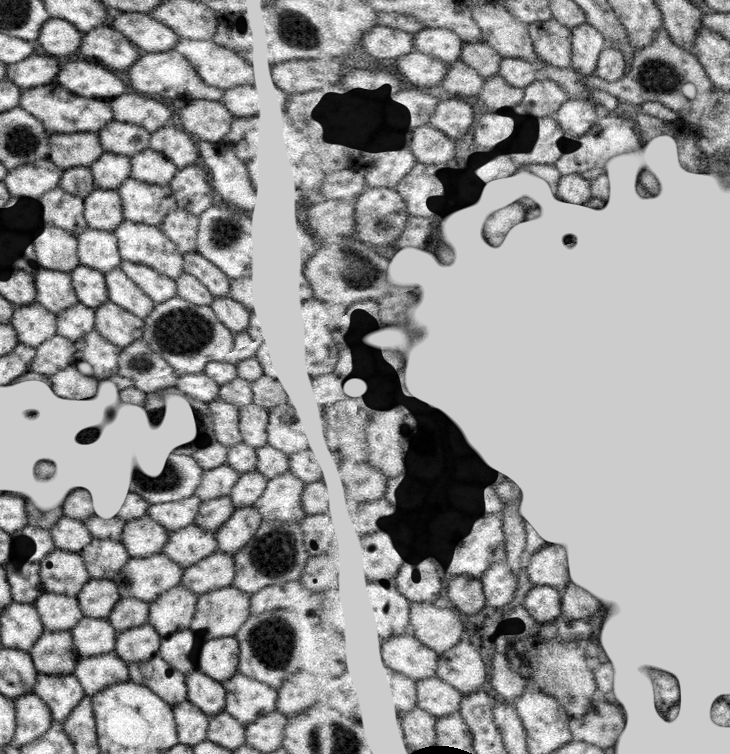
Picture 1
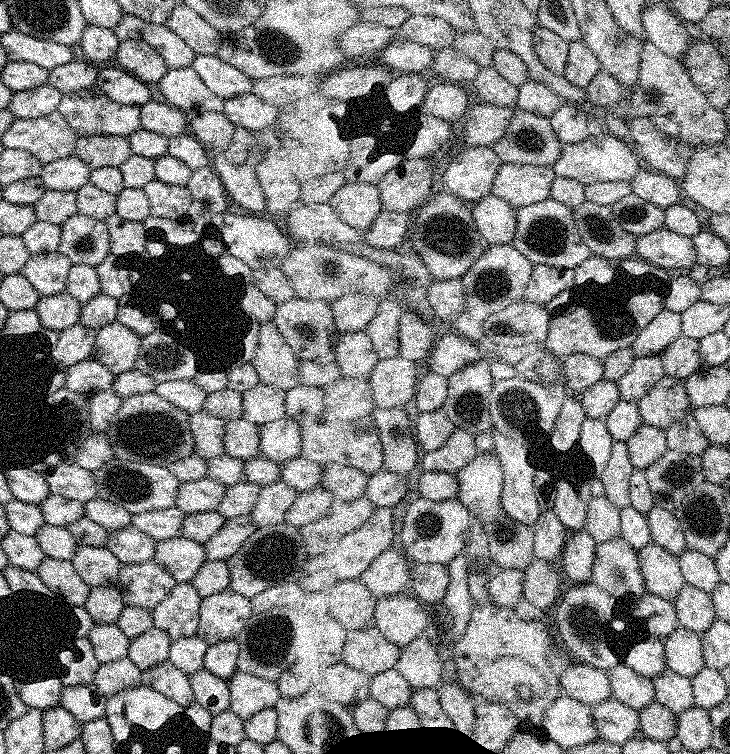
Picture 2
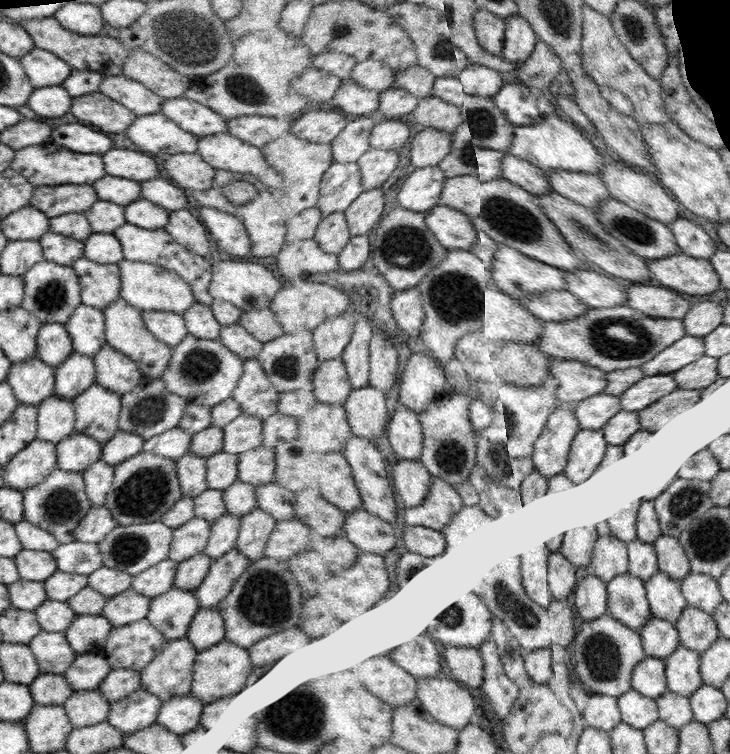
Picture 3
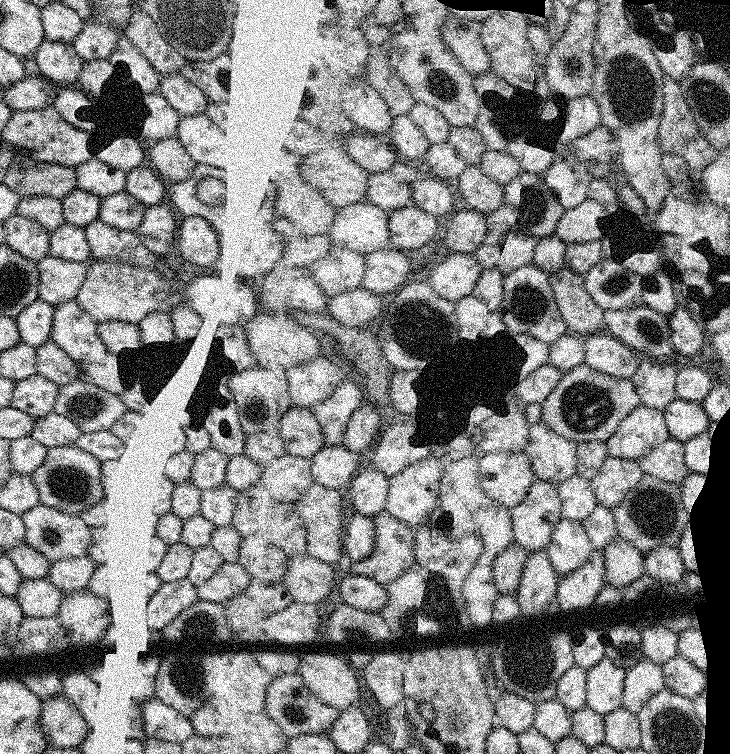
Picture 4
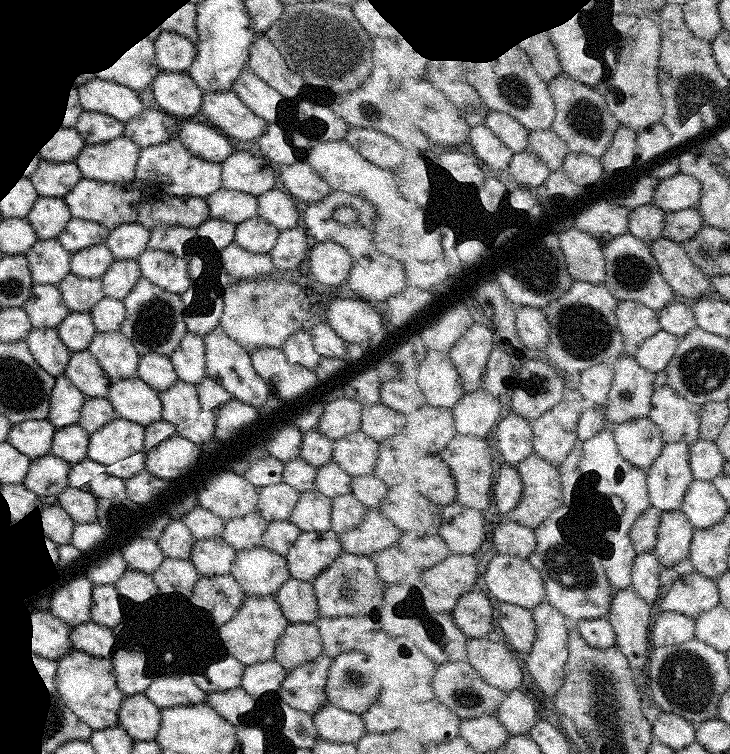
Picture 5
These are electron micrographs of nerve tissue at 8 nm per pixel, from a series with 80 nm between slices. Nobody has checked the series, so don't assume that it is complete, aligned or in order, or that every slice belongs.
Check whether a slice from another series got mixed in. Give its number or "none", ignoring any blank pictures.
none

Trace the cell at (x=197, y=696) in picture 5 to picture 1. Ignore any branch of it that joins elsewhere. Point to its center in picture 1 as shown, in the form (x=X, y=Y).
(x=94, y=673)

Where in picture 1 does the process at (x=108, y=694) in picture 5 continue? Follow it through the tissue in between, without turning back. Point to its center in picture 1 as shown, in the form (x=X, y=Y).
(x=13, y=673)

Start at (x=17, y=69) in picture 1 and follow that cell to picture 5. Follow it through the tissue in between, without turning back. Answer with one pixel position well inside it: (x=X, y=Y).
(x=149, y=129)

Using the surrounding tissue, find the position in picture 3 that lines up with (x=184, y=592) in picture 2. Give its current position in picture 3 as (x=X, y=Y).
(x=176, y=650)

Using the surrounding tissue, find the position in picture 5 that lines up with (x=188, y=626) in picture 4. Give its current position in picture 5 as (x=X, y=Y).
(x=339, y=578)

